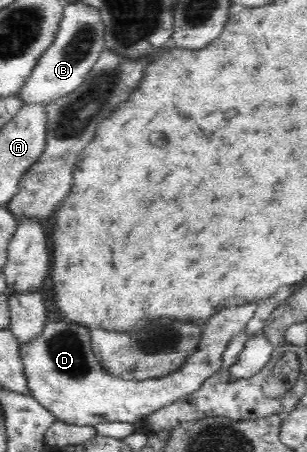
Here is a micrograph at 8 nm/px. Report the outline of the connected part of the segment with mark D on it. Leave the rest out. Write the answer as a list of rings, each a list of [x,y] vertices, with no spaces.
[[[252,300],[211,315],[202,324],[202,337],[196,351],[189,355],[182,367],[158,376],[158,379],[122,379],[121,376],[110,374],[94,353],[88,326],[70,319],[52,321],[46,324],[42,335],[21,345],[20,356],[31,396],[46,407],[57,421],[68,424],[94,426],[105,422],[134,423],[201,389],[202,384],[221,369],[221,357],[228,342],[245,329],[261,304],[261,300]]]

